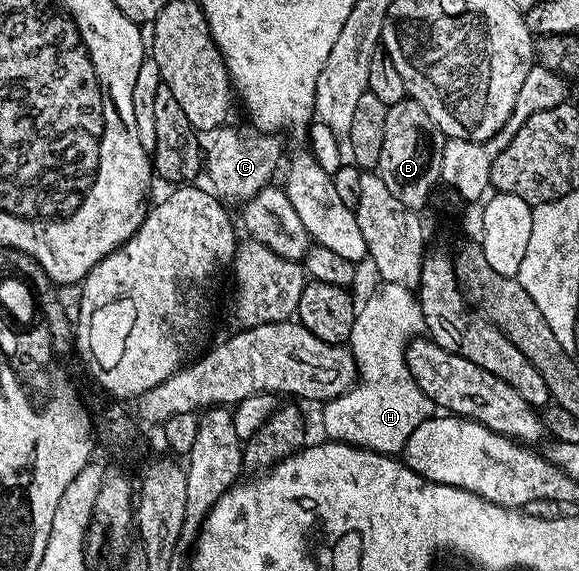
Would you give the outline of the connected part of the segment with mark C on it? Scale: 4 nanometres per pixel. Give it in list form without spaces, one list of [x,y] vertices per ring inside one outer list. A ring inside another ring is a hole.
[[[225,125],[211,136],[212,144],[206,147],[206,175],[208,171],[211,190],[225,204],[243,205],[273,182],[272,174],[280,163],[280,139],[276,133],[239,131],[232,126]]]

